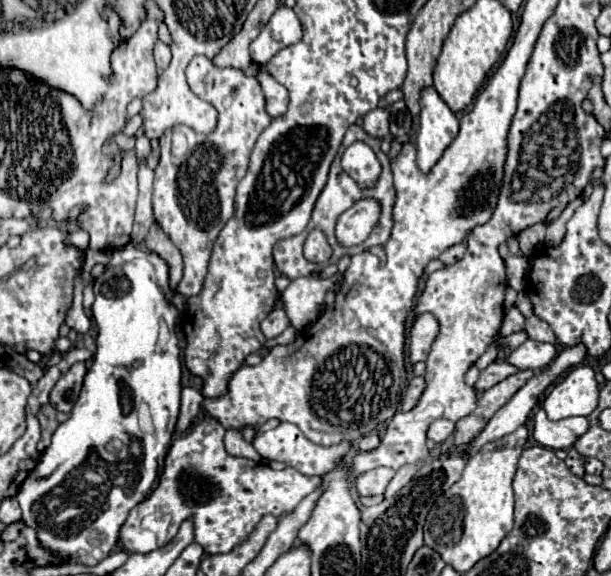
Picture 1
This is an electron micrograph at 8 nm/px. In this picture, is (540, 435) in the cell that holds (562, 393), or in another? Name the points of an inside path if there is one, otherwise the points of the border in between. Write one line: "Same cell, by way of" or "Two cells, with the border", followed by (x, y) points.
Two cells, with the border (539, 406), (541, 408), (544, 408), (544, 411), (546, 411), (548, 417), (553, 420), (560, 420), (568, 417), (577, 416), (588, 418)

